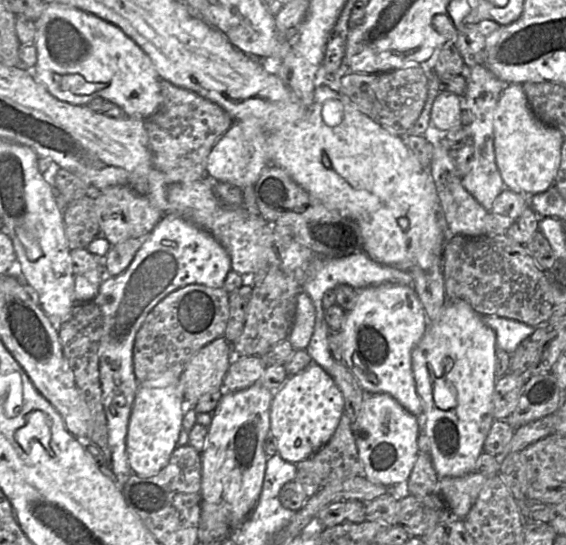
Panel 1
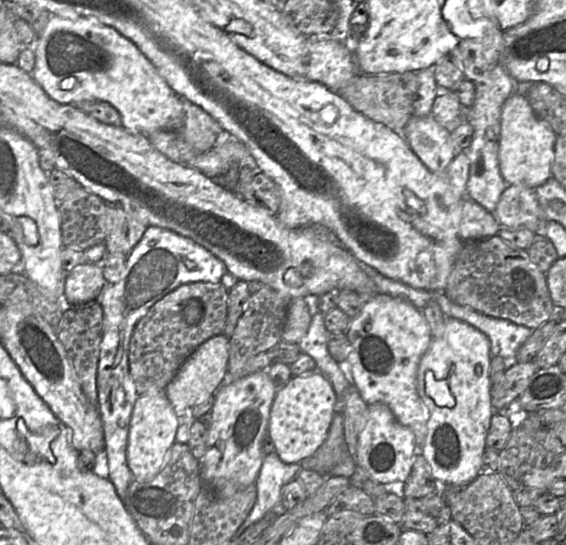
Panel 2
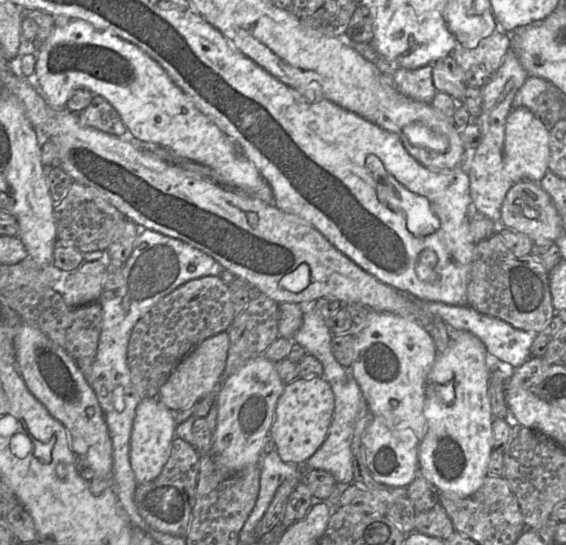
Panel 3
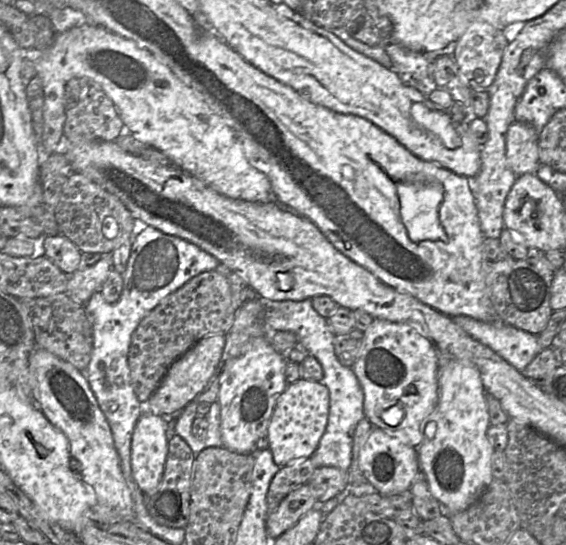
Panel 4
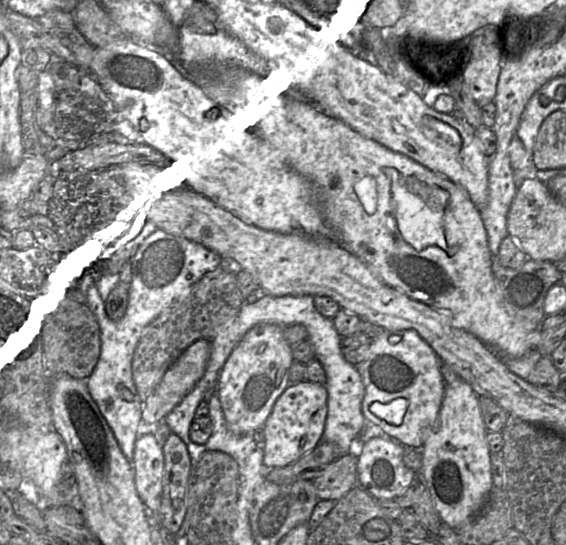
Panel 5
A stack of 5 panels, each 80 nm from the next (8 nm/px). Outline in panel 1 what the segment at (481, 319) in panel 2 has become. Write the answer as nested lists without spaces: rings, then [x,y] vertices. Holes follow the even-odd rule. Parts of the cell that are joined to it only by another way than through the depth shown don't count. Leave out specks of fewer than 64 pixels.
[[[482,316],[483,321],[496,334],[496,346],[512,354],[522,341],[530,337],[537,327],[497,316]]]

